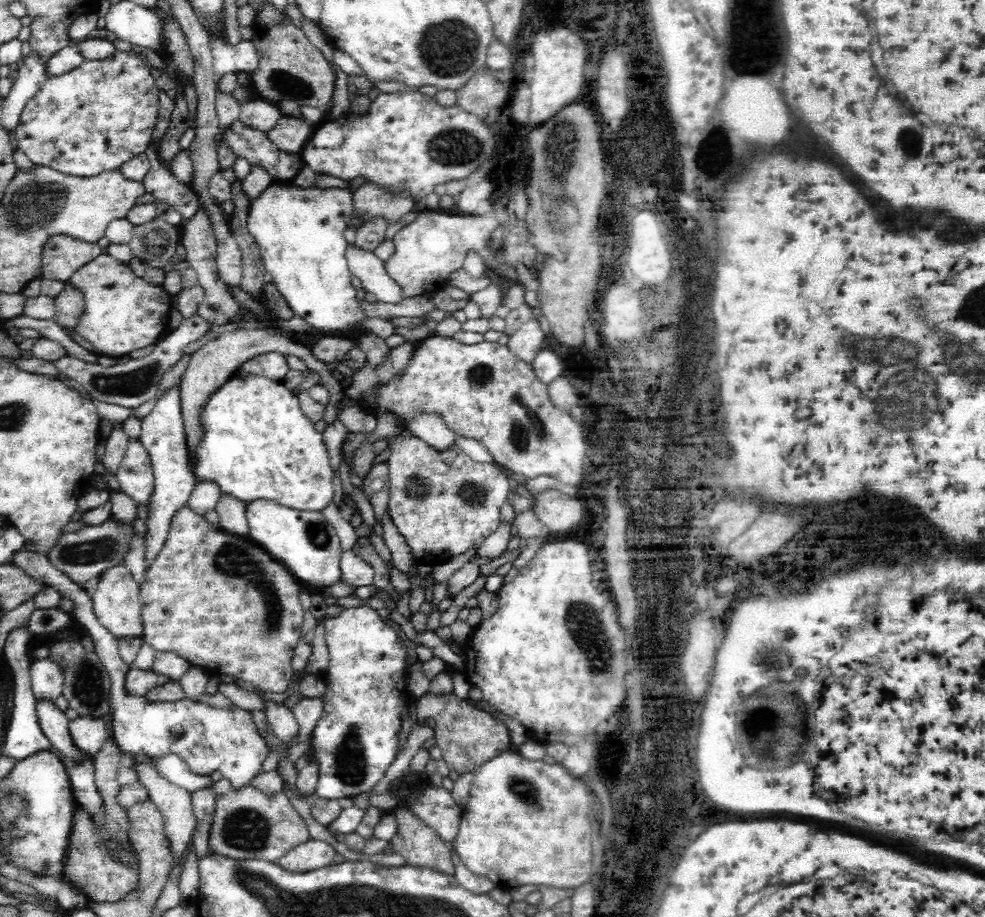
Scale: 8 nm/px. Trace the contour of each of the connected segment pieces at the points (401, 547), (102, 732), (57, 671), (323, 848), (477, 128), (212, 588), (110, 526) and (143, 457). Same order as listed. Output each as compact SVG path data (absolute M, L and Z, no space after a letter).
M386 508L386 512L384 512L381 522L383 524L382 538L385 541L386 546L390 549L393 566L398 568L398 570L401 570L408 578L414 573L419 573L417 569L419 563L412 556L412 551L406 544L404 537L394 526L388 508Z
M79 716L69 722L70 736L81 748L86 756L94 756L100 752L102 744L106 742L109 731L109 718L92 718L91 716Z
M50 658L34 660L29 669L34 698L55 701L63 695L65 684L63 669Z
M310 838L287 852L276 863L280 863L288 871L316 870L334 861L336 850L325 841Z
M380 91L370 103L368 112L361 115L346 112L337 119L322 121L303 149L301 158L318 175L328 175L347 182L362 177L368 183L382 186L382 189L390 191L392 195L406 191L420 209L426 195L433 192L438 184L462 180L484 162L496 162L498 141L499 136L492 135L491 129L476 114L470 114L458 105L442 106L436 102L435 97L420 91Z
M183 504L174 512L174 518L171 519L170 530L167 534L166 542L162 550L155 556L146 571L145 579L140 584L140 598L142 603L142 623L144 623L143 642L150 644L154 651L174 652L182 656L191 666L202 667L213 674L222 673L242 679L249 682L252 686L258 688L263 693L284 693L290 688L293 678L293 656L294 649L301 638L301 632L304 622L304 608L298 599L298 593L302 586L298 579L290 574L282 564L276 562L264 549L255 544L251 539L238 535L227 533L214 524L206 521L203 516L197 515L190 507Z
M114 517L108 518L100 526L86 526L80 530L63 534L47 550L49 561L58 570L68 575L75 583L83 584L91 578L97 578L102 571L111 566L124 563L124 558L128 553L128 544L133 530L132 523L115 520Z
M140 439L128 441L124 458L115 476L124 494L132 497L136 504L148 506L155 487L155 476L148 451Z

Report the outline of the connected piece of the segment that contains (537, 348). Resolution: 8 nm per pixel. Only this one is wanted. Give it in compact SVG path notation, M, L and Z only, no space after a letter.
M537 318L522 324L520 328L507 338L509 351L526 363L531 363L534 357L544 348L546 338Z

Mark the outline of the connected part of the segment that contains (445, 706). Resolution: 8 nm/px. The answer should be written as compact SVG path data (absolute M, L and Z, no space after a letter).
M424 694L416 697L417 718L433 718L436 723L436 744L441 748L441 754L449 770L455 770L458 774L474 772L483 762L494 758L497 754L510 749L512 742L508 729L494 717L456 697L455 694Z

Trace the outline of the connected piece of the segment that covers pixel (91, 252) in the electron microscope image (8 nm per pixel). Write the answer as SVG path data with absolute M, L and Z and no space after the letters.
M54 234L42 246L43 279L68 283L82 266L101 254L102 247L98 243Z

